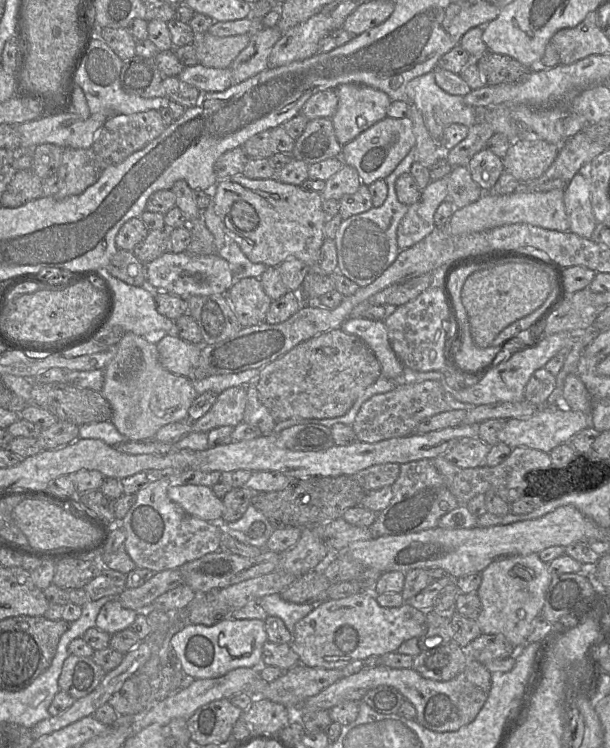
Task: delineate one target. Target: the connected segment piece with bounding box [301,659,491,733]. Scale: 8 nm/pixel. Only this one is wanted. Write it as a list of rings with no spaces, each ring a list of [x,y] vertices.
[[[470,659],[466,667],[453,679],[445,682],[423,677],[412,668],[395,669],[379,665],[342,677],[336,683],[322,690],[316,696],[307,699],[301,705],[303,710],[330,710],[344,701],[361,702],[364,695],[379,686],[397,689],[406,700],[410,701],[417,712],[417,722],[435,732],[452,732],[471,723],[486,702],[491,689],[491,673],[485,665]]]

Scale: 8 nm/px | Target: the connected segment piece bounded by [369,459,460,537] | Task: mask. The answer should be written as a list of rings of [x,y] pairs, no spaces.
[[[431,460],[400,464],[400,474],[391,487],[393,497],[389,505],[378,513],[369,528],[373,537],[404,535],[438,527],[443,515],[460,506]]]

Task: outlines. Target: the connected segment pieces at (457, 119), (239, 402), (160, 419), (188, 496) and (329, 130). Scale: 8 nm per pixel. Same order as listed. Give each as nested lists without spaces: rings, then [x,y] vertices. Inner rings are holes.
[[[432,71],[410,80],[406,93],[422,115],[434,115],[442,125],[457,123],[470,127],[479,121],[479,110],[485,109],[466,105],[464,96],[442,90]]]
[[[230,387],[221,392],[210,410],[196,421],[190,422],[190,431],[205,432],[220,427],[235,427],[243,421],[247,403],[247,387]]]
[[[126,332],[117,343],[117,352],[104,368],[103,397],[110,403],[110,421],[127,440],[153,438],[158,430],[170,423],[187,420],[188,411],[197,393],[188,377],[174,374],[162,366],[155,341],[148,341],[133,332]]]
[[[172,480],[167,490],[171,501],[185,512],[207,522],[221,522],[224,504],[212,491],[202,485],[185,485]]]
[[[331,118],[308,120],[302,135],[296,140],[291,158],[312,165],[329,158],[340,157],[343,145],[335,135]]]

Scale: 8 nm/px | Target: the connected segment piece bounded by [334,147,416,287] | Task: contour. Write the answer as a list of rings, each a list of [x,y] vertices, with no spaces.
[[[413,147],[394,171],[384,179],[388,186],[388,194],[383,205],[373,206],[366,212],[343,220],[337,230],[334,238],[338,259],[337,271],[360,287],[365,287],[380,277],[401,251],[397,243],[397,228],[409,206],[399,201],[395,182],[400,175],[410,172],[415,161],[416,147]]]

